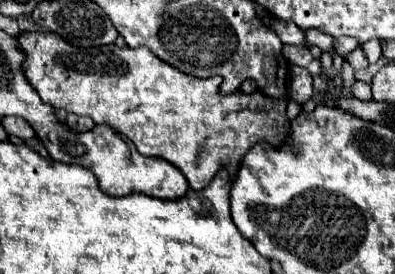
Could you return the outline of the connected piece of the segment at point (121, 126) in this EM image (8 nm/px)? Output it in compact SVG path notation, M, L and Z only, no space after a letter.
M21 33L19 41L21 49L27 55L23 63L27 81L37 89L45 103L51 103L55 109L63 107L75 115L89 115L95 119L97 125L107 123L115 127L119 135L131 139L137 145L141 155L161 157L179 167L195 191L209 185L219 169L225 169L229 173L229 179L235 181L235 173L241 167L243 157L255 143L281 147L289 137L289 119L285 123L285 101L271 99L259 91L251 95L243 91L223 95L219 91L223 77L199 79L183 75L179 69L155 57L151 49L129 49L117 45L79 49L59 39L59 35L55 33Z

